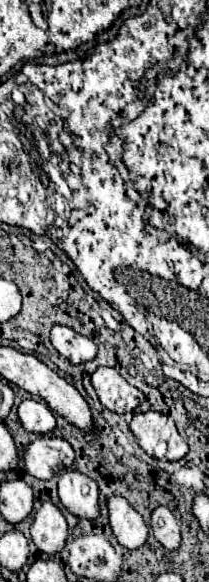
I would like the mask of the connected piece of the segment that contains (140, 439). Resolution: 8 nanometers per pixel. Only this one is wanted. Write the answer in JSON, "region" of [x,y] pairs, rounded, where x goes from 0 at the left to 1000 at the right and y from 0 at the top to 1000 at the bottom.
{"region":[[[751,706],[646,710],[636,723],[617,727],[617,737],[636,741],[665,768],[703,782],[732,782],[732,771],[761,758],[799,761],[799,778],[789,778],[799,792],[847,792],[847,789],[885,785],[885,778],[904,775],[895,761],[847,744],[837,727],[809,716],[789,716],[780,710],[751,710]]]}

